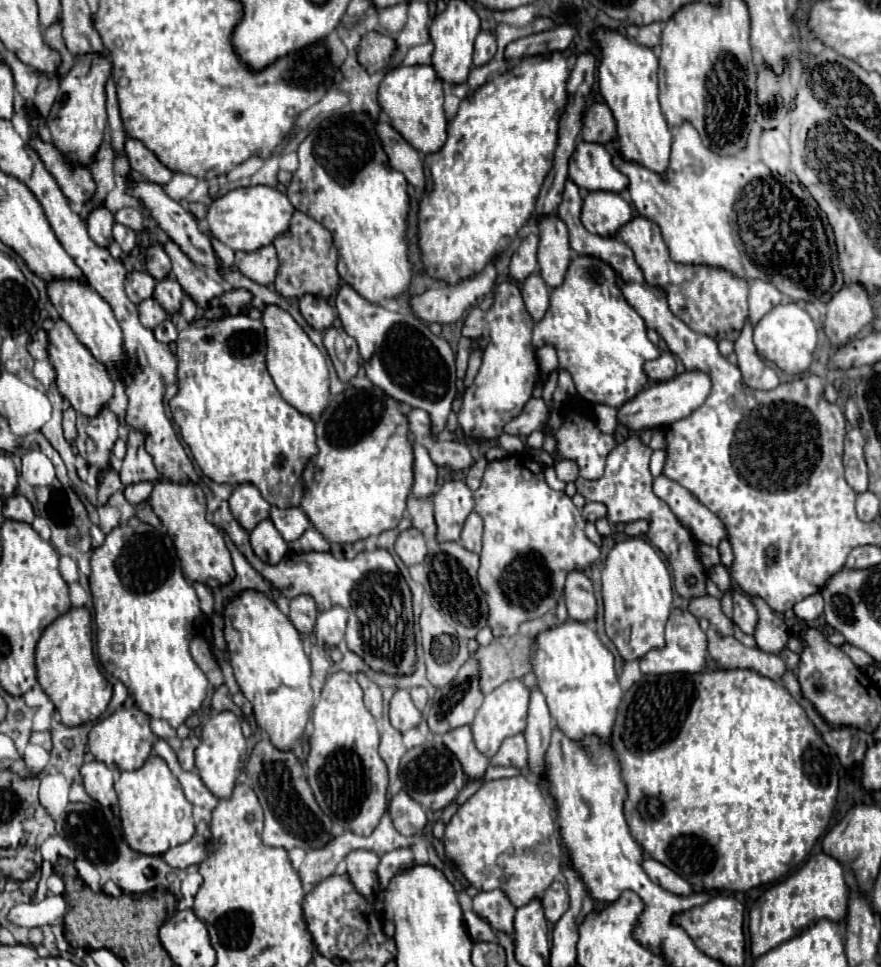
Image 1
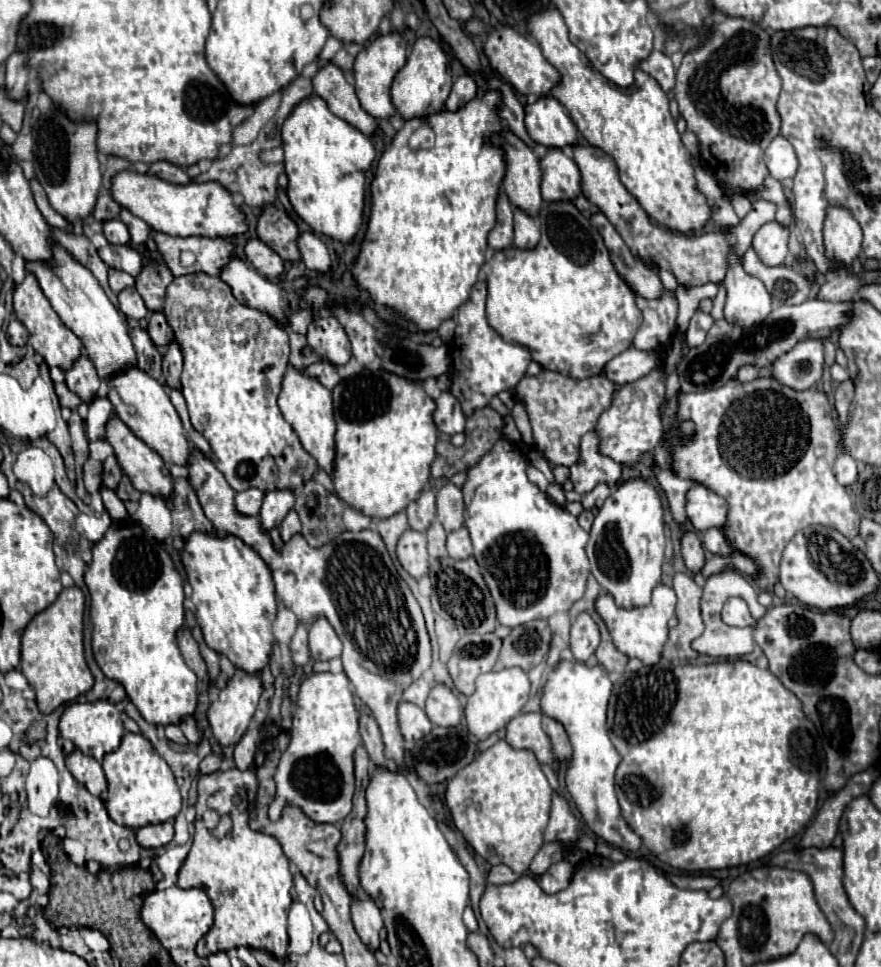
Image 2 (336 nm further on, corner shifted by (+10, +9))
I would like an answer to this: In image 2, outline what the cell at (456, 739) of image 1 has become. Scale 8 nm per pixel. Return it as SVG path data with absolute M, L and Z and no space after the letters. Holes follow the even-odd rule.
M435 685L431 689L425 711L429 711L429 721L439 727L457 727L463 715L457 695L445 685Z

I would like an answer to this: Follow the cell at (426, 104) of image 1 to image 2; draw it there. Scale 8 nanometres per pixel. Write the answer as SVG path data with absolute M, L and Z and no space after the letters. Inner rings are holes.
M397 33L379 35L369 47L365 47L357 55L357 59L355 59L355 89L357 89L361 107L371 117L389 119L397 113L397 109L391 101L391 83L393 83L395 75L399 73L399 69L405 65L405 61L407 61L407 41Z

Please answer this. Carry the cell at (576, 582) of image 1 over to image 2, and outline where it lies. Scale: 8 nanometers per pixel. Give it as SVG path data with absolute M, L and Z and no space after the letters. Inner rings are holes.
M581 613L573 623L571 623L571 651L577 661L587 661L591 653L599 645L599 627L591 619L591 615Z

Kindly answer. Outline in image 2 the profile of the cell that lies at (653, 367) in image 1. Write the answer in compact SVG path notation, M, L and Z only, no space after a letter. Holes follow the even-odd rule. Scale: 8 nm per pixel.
M629 347L627 351L619 353L605 365L603 375L613 383L625 385L645 377L657 367L659 367L659 357L655 351L639 351L635 347Z

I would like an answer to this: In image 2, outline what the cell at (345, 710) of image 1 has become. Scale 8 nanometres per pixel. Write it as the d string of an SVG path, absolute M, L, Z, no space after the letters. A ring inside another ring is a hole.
M313 673L299 689L293 711L291 743L277 765L277 795L269 817L279 819L283 805L301 807L317 823L337 823L351 813L355 793L353 753L361 743L359 711L345 673Z

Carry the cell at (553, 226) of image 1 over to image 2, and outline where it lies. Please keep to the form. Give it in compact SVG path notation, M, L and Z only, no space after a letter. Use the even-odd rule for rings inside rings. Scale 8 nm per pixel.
M511 131L495 135L493 141L505 149L507 173L503 179L503 191L507 193L513 207L523 213L537 217L543 205L541 197L541 167L535 153Z

